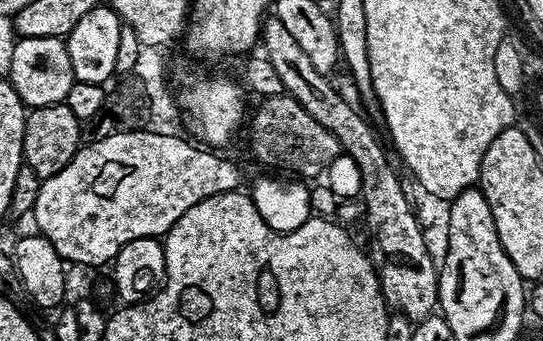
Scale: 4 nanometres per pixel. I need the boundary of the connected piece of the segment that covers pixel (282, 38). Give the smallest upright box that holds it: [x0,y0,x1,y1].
[259,17,439,321]

